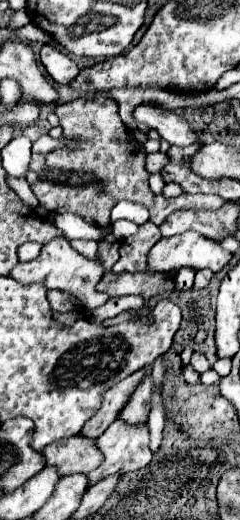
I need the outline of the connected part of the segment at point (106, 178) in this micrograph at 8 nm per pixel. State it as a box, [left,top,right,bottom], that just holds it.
[26,92,224,226]

